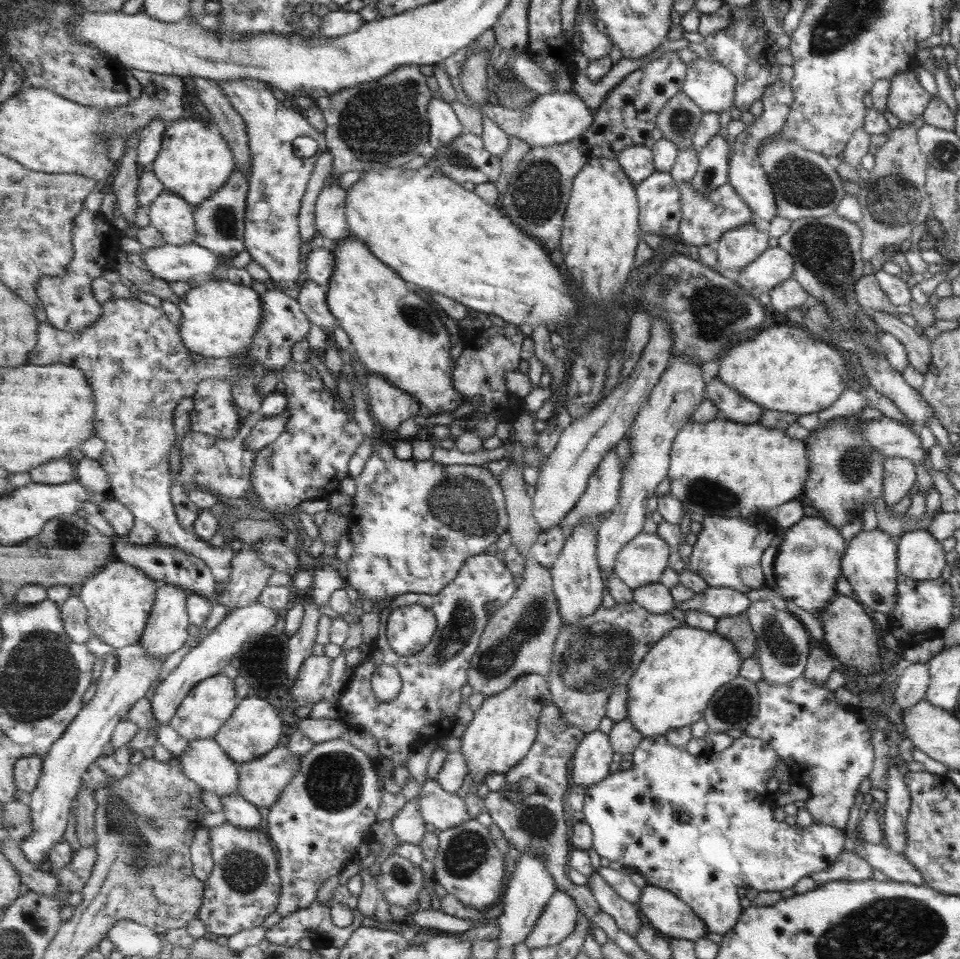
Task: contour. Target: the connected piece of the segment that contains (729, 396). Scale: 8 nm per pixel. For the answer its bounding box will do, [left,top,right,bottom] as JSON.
[704,376,762,424]

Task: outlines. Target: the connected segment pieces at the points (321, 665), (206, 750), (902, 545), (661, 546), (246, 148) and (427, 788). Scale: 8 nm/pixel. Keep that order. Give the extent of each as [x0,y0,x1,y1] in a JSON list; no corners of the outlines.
[[291,656,332,706],[179,739,240,798],[895,529,944,581],[615,532,671,589],[191,77,253,178],[417,778,472,831]]

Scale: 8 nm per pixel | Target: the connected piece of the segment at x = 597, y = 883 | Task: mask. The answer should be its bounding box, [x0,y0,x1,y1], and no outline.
[588,870,645,938]

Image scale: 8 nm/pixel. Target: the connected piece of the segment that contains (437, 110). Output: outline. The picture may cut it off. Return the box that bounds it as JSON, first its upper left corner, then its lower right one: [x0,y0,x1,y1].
[428,98,465,149]

